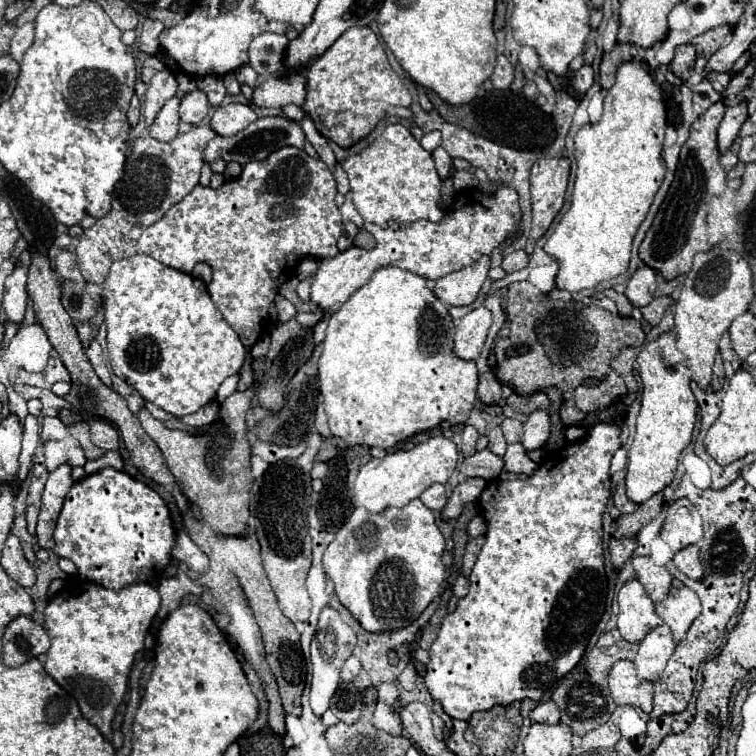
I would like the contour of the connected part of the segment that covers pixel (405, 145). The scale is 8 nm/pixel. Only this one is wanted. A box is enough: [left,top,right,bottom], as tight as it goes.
[349,124,445,228]

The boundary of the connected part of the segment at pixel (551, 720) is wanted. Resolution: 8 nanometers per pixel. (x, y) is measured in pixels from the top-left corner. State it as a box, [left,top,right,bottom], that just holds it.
[529,700,559,724]

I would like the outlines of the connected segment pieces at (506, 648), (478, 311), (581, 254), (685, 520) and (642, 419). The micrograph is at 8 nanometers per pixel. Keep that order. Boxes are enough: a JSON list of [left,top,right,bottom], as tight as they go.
[[425,424,621,720],[455,306,491,360],[543,60,667,292],[661,498,703,552],[621,332,697,504]]

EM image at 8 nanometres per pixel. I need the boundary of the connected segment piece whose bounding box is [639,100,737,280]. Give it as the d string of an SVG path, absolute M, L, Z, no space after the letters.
M719 100L711 104L703 116L691 126L691 136L681 148L675 180L669 188L669 194L659 208L653 226L649 228L645 240L641 242L639 256L645 264L659 270L667 280L687 274L693 256L697 252L711 250L721 240L721 220L735 216L735 192L727 188L727 172L719 164L717 150L717 126L723 120L725 104Z

